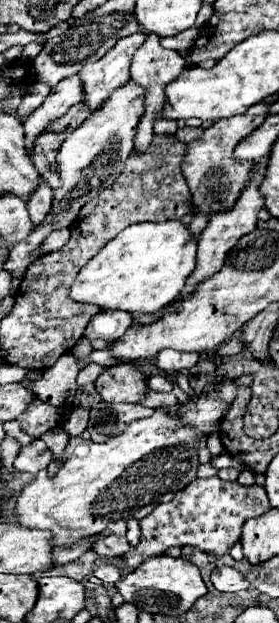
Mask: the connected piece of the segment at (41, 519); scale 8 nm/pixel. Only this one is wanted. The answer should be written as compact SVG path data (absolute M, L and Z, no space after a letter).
M212 371L212 373L208 373L208 381L206 381L204 389L200 391L198 399L196 399L196 401L190 401L188 405L180 405L180 403L178 403L178 413L176 413L176 415L172 415L172 413L170 413L168 409L164 409L164 407L158 407L152 417L140 419L140 421L132 421L132 423L126 427L124 433L120 433L120 435L116 435L116 437L112 437L112 439L108 439L108 441L104 441L104 443L94 443L94 441L82 439L82 437L71 437L68 442L68 447L66 447L66 463L62 463L58 475L56 475L54 479L50 479L50 477L46 475L46 471L40 471L38 477L36 477L32 483L28 483L28 485L24 487L24 491L20 493L18 503L16 503L18 523L22 523L22 525L28 527L28 529L50 529L50 531L54 533L52 545L60 547L60 545L72 545L72 543L76 543L76 541L80 541L80 539L84 539L84 537L92 537L92 535L102 533L110 521L130 521L132 517L138 519L138 521L144 519L148 513L152 513L152 509L156 509L156 505L166 503L166 501L172 501L172 497L178 493L178 489L184 489L188 483L192 483L192 481L196 479L196 469L198 469L198 465L200 465L200 461L198 461L198 441L200 441L202 437L206 437L206 435L218 431L218 425L220 425L220 421L226 417L226 413L228 413L228 409L232 407L232 403L236 401L236 395L238 395L238 383L236 383L234 379L220 381L218 373Z

